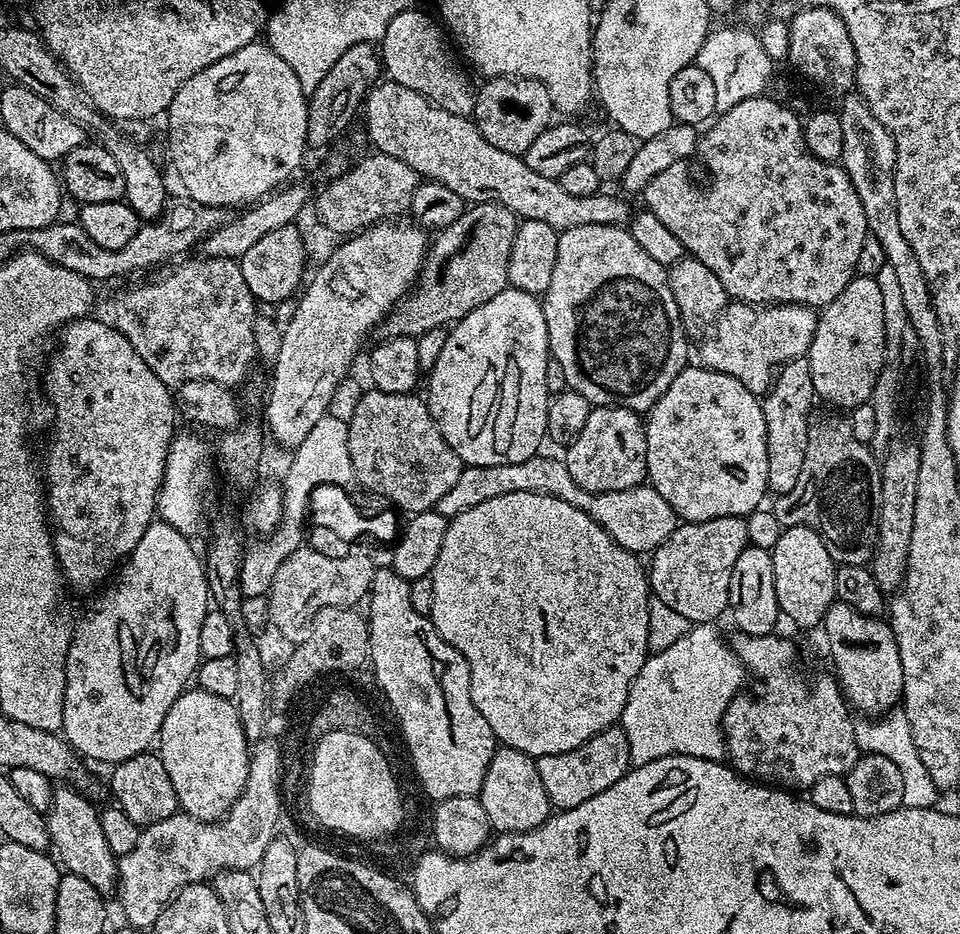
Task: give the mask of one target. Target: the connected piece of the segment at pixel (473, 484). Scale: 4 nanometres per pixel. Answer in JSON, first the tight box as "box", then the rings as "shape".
{"box":[435,454,678,554],"shape":[[[537,454],[526,458],[526,462],[510,462],[502,466],[465,466],[462,474],[458,474],[458,482],[455,486],[446,490],[446,494],[442,494],[442,498],[438,498],[435,511],[451,518],[462,514],[462,510],[470,510],[470,506],[478,506],[478,502],[486,502],[486,498],[498,498],[498,494],[545,492],[548,496],[562,498],[562,502],[570,502],[570,506],[578,506],[578,510],[590,514],[590,518],[594,518],[594,522],[598,522],[598,526],[602,526],[602,530],[606,530],[606,534],[610,534],[610,538],[614,538],[614,542],[618,542],[618,546],[637,554],[655,552],[658,546],[662,546],[662,542],[666,542],[666,538],[670,538],[670,534],[674,534],[678,523],[676,511],[672,509],[670,502],[666,502],[666,498],[662,498],[662,494],[658,494],[658,490],[654,490],[647,483],[634,486],[630,490],[591,492],[578,486],[578,482],[574,482],[574,478],[570,478],[570,470],[564,465],[563,459],[556,457],[555,460],[552,456],[544,455]]]}

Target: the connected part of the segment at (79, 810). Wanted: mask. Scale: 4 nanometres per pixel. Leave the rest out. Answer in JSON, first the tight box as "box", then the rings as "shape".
{"box":[46,786,118,894],"shape":[[[60,786],[53,791],[52,806],[46,813],[50,845],[54,849],[55,859],[67,871],[78,874],[78,878],[86,878],[94,890],[105,894],[115,893],[118,888],[118,858],[102,834],[97,805],[92,805],[88,799],[87,795],[71,786]]]}

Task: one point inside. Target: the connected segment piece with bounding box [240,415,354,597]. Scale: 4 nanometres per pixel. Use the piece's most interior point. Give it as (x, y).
(324, 457)

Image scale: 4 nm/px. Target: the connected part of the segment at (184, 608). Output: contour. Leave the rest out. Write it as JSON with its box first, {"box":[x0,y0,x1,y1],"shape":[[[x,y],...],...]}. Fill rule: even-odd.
{"box":[62,519,210,766],"shape":[[[153,519],[152,524],[146,526],[146,534],[142,534],[142,538],[138,538],[138,546],[134,546],[134,550],[119,565],[114,579],[107,585],[108,592],[101,591],[99,593],[101,596],[89,606],[84,620],[78,621],[77,624],[75,621],[72,628],[72,641],[68,647],[68,657],[66,658],[62,735],[71,748],[76,749],[81,757],[87,758],[89,761],[91,761],[90,759],[101,760],[102,763],[108,764],[107,766],[115,766],[121,764],[126,758],[134,758],[138,754],[149,751],[160,735],[160,727],[166,714],[170,714],[170,706],[174,706],[177,698],[189,687],[190,681],[195,677],[202,663],[198,641],[202,635],[202,618],[206,618],[206,614],[210,610],[210,593],[205,561],[202,559],[201,553],[200,556],[196,553],[196,548],[192,543],[193,541],[189,537],[182,535],[165,520]]]}

